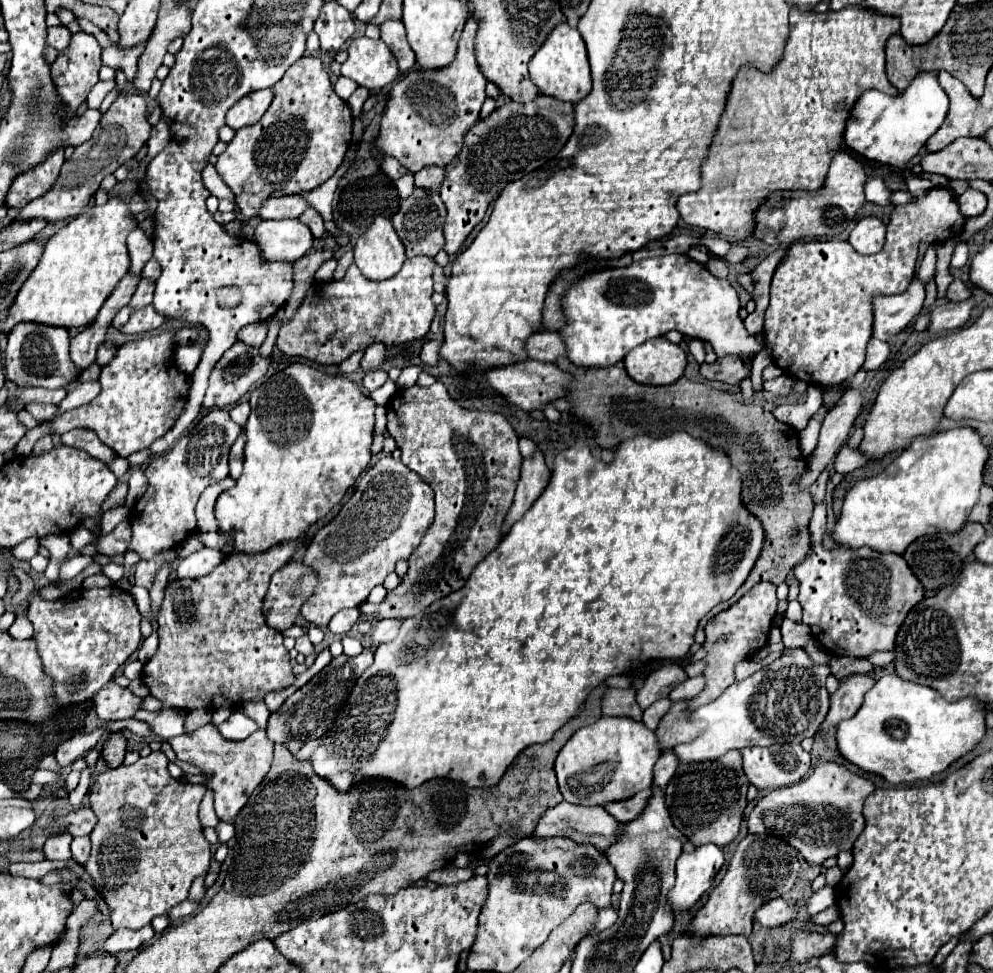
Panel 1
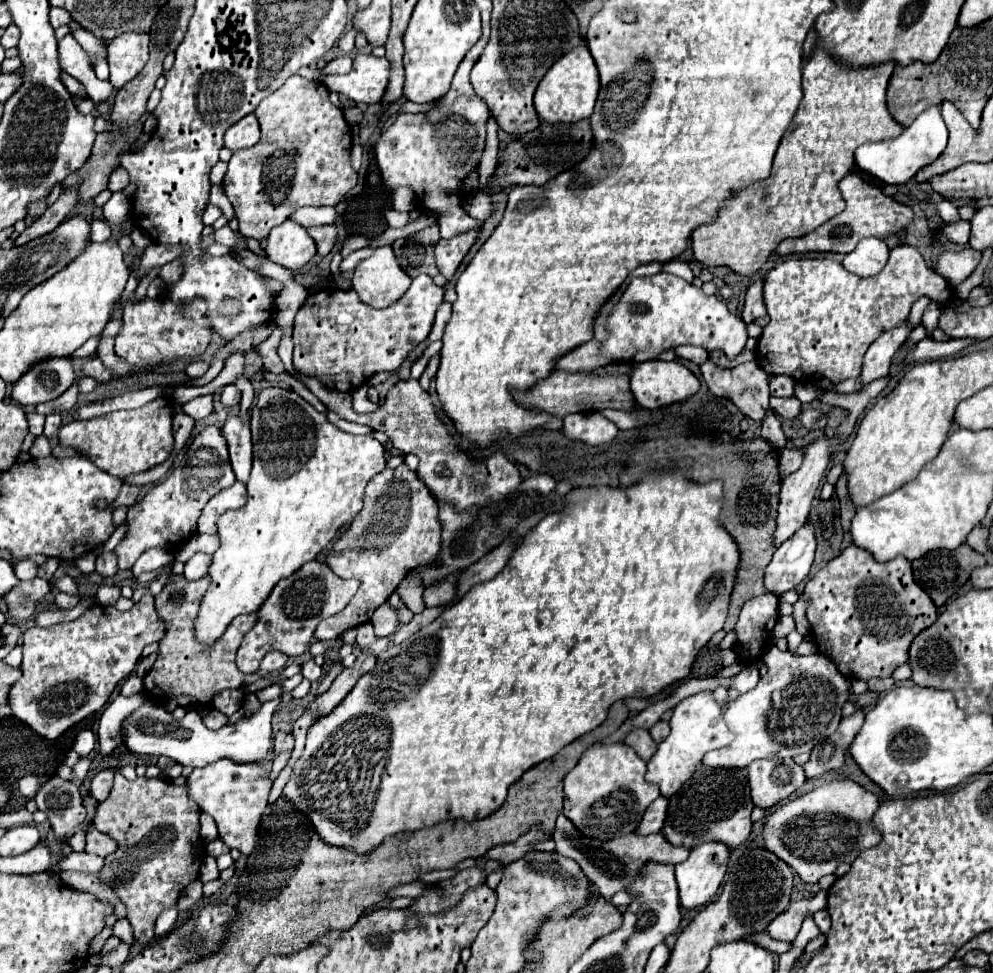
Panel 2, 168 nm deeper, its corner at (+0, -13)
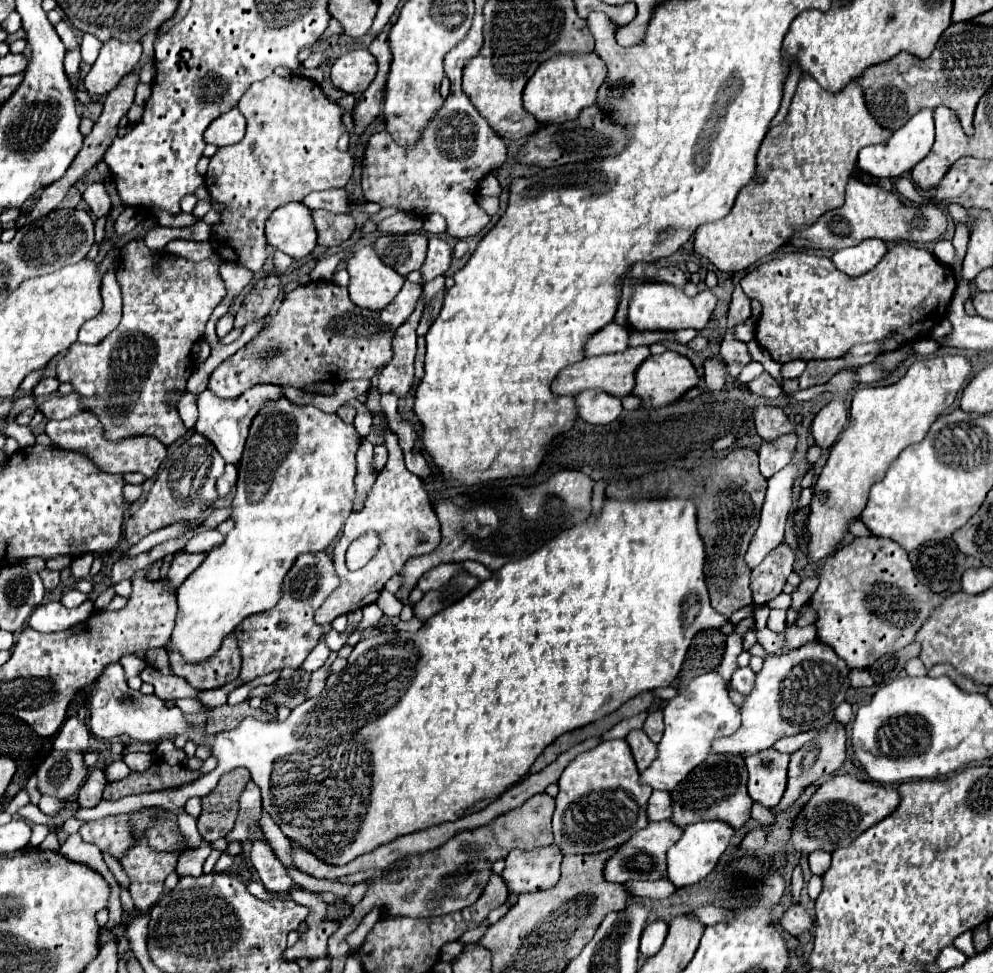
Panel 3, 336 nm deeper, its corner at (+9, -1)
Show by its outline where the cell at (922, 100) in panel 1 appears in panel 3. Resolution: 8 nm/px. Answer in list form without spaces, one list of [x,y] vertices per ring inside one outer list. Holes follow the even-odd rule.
[[[922,110],[916,116],[912,116],[898,132],[894,132],[886,144],[862,148],[858,154],[858,166],[876,178],[900,178],[904,172],[910,172],[914,164],[926,158],[932,144],[934,144],[934,116],[932,110]]]

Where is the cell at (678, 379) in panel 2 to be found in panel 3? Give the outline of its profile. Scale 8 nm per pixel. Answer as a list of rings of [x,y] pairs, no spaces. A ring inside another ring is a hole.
[[[664,352],[660,356],[650,356],[638,368],[636,386],[634,386],[632,394],[642,400],[644,408],[656,410],[656,408],[664,408],[668,404],[674,404],[676,400],[680,400],[696,384],[698,384],[698,374],[696,374],[692,362],[686,356],[678,354],[678,352]]]

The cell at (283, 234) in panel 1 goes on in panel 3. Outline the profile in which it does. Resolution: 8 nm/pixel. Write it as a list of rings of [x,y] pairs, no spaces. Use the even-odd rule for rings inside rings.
[[[302,202],[278,206],[266,220],[268,244],[292,258],[308,256],[316,246],[316,226],[310,208]]]

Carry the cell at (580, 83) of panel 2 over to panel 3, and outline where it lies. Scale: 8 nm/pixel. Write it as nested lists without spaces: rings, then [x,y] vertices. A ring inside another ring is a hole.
[[[554,56],[546,64],[538,66],[534,76],[528,80],[524,88],[524,108],[530,112],[540,124],[564,124],[568,120],[576,120],[580,112],[596,102],[598,88],[606,80],[606,64],[596,56]]]

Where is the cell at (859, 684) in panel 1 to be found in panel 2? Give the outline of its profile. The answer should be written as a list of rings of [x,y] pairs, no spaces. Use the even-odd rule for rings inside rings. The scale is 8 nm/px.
[[[855,708],[851,716],[845,716],[833,736],[825,740],[825,744],[813,748],[809,762],[803,766],[807,778],[815,778],[829,770],[839,770],[845,760],[845,750],[853,742],[855,734],[861,730],[865,720],[863,708]]]

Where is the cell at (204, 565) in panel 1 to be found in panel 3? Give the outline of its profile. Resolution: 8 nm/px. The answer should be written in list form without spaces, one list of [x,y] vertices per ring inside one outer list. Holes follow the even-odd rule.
[[[206,530],[196,534],[188,546],[184,548],[184,552],[210,552],[212,548],[216,548],[218,544],[222,544],[222,540],[226,540],[224,534],[220,534],[218,530]]]

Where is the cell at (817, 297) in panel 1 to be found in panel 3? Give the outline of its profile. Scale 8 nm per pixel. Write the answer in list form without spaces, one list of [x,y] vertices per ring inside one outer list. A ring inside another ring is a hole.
[[[894,244],[882,262],[868,274],[848,278],[840,274],[832,260],[814,254],[784,254],[760,268],[748,272],[740,282],[744,294],[762,304],[762,314],[756,324],[758,344],[770,352],[772,360],[786,364],[792,360],[830,360],[840,358],[854,344],[882,342],[880,354],[896,352],[916,340],[928,338],[930,330],[946,318],[956,278],[950,266],[942,266],[928,250],[914,248],[910,244]]]

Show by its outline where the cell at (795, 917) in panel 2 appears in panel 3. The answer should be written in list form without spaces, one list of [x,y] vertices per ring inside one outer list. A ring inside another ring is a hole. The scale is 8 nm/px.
[[[796,904],[796,906],[790,906],[790,908],[788,908],[788,912],[786,912],[784,918],[780,920],[780,924],[782,924],[782,928],[784,928],[786,932],[790,932],[792,936],[800,936],[802,932],[810,930],[810,928],[816,924],[816,920],[814,920],[814,916],[808,914],[800,904]]]

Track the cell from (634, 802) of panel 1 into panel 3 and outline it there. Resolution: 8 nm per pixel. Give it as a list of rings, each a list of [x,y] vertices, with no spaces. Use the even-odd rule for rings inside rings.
[[[654,790],[650,800],[648,800],[648,816],[652,822],[660,820],[670,820],[672,816],[672,798],[668,792]]]

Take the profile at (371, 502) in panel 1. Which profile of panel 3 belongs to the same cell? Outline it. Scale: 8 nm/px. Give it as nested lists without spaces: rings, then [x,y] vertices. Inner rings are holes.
[[[384,432],[384,444],[388,448],[388,462],[386,462],[384,470],[378,474],[376,482],[368,494],[364,510],[350,514],[350,518],[346,520],[344,532],[334,546],[332,560],[336,566],[336,574],[340,578],[340,586],[316,610],[316,620],[322,626],[332,624],[332,620],[340,614],[348,614],[348,612],[354,612],[358,608],[364,608],[366,604],[376,602],[384,584],[392,576],[400,574],[404,564],[410,558],[430,554],[440,544],[440,522],[438,522],[438,518],[430,506],[428,494],[424,492],[424,486],[422,486],[422,480],[406,468],[404,454],[398,446],[398,438],[392,432]],[[370,526],[374,526],[380,532],[380,538],[382,538],[380,550],[362,570],[352,572],[344,566],[346,548],[350,546],[352,540],[356,540],[360,534],[370,530]]]

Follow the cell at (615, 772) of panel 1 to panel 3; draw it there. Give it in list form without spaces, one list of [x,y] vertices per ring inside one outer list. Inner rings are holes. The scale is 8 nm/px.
[[[606,740],[596,748],[578,754],[562,772],[552,817],[554,846],[566,854],[596,854],[622,846],[632,834],[650,824],[646,816],[650,786],[640,784],[626,740]]]

